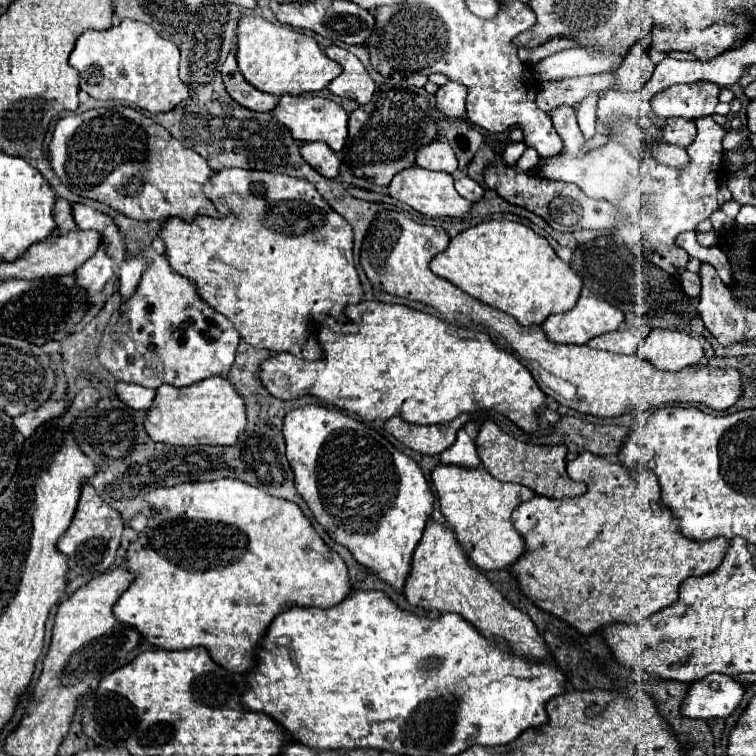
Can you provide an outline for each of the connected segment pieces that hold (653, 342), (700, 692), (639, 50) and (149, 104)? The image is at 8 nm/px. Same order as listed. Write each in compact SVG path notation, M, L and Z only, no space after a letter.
M651 330L637 354L659 370L683 370L703 360L703 346L697 338L679 330Z
M709 674L689 686L681 716L693 720L727 718L737 708L745 688L725 674Z
M635 44L621 66L615 70L617 76L617 90L625 92L637 92L643 88L643 84L649 82L651 74L655 70L655 64L651 62L647 48L643 44Z
M123 20L119 26L111 26L109 30L87 30L75 44L75 50L69 56L69 64L81 76L81 90L97 100L125 100L149 112L169 112L177 104L189 98L187 86L179 80L179 48L161 38L149 24Z

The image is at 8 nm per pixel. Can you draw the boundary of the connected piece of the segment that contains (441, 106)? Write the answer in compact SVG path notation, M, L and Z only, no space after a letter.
M447 82L435 94L437 110L443 112L447 118L465 118L465 98L467 88L457 82Z

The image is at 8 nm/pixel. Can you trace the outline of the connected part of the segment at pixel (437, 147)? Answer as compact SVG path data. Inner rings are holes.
M437 140L437 142L431 142L429 146L421 146L421 150L417 150L415 164L421 168L427 168L427 170L443 170L447 174L457 172L455 152L451 150L451 146L445 140Z

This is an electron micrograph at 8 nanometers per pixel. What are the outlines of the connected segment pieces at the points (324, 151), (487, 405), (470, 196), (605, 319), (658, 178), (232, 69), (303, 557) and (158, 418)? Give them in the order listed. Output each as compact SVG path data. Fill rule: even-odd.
M309 142L309 144L303 144L301 146L301 156L321 176L325 176L325 178L337 178L339 164L341 162L333 154L333 150L329 150L329 146L325 146L325 142Z
M377 300L349 304L345 316L347 322L339 322L331 316L315 318L317 342L323 350L319 360L307 362L293 354L275 354L261 364L257 378L271 396L293 400L309 394L323 400L327 406L357 414L367 422L375 422L377 418L385 422L399 416L411 424L443 424L463 412L495 410L525 432L537 430L537 410L545 404L547 396L539 390L531 372L513 354L499 350L487 334L455 328L437 316Z
M457 178L457 180L455 180L455 190L457 190L463 198L467 198L467 200L471 200L471 202L481 200L483 194L485 194L485 190L483 190L475 180L471 180L471 178Z
M581 296L577 304L563 314L549 316L541 328L557 344L587 344L591 338L619 330L623 312L597 296Z
M559 106L551 114L555 130L563 140L561 154L553 158L541 158L531 174L539 178L551 178L559 182L571 182L579 186L591 198L603 198L613 202L619 208L621 222L611 232L611 238L617 244L629 248L637 258L653 262L665 272L685 270L689 254L675 244L675 238L681 232L697 230L697 224L711 216L711 210L719 208L717 204L717 168L723 166L723 148L721 140L725 128L717 124L712 116L695 120L697 135L693 144L687 148L691 156L691 166L687 168L669 168L653 162L651 156L635 158L625 146L609 140L609 152L605 150L587 150L585 138L575 120L571 106ZM643 202L643 208L641 208ZM701 210L701 212L695 212Z
M235 44L221 68L221 76L223 76L223 84L225 84L225 90L229 92L229 96L239 104L239 106L245 106L253 112L271 112L275 102L279 100L277 96L271 96L271 94L265 94L265 92L259 92L257 88L253 88L245 78L243 74L239 72L237 68L237 62L235 62Z
M233 478L155 488L145 498L153 514L149 516L145 532L137 534L127 548L125 568L135 578L119 596L113 614L119 622L135 626L139 634L157 648L181 650L203 646L213 662L225 670L245 674L255 668L255 648L271 620L281 614L283 608L331 608L351 590L345 562L319 538L295 502L269 496ZM181 562L191 562L191 570Z
M213 376L187 388L177 388L171 384L159 386L155 390L153 406L145 414L144 427L153 442L175 446L233 446L245 428L245 420L245 402L233 384L227 378Z

